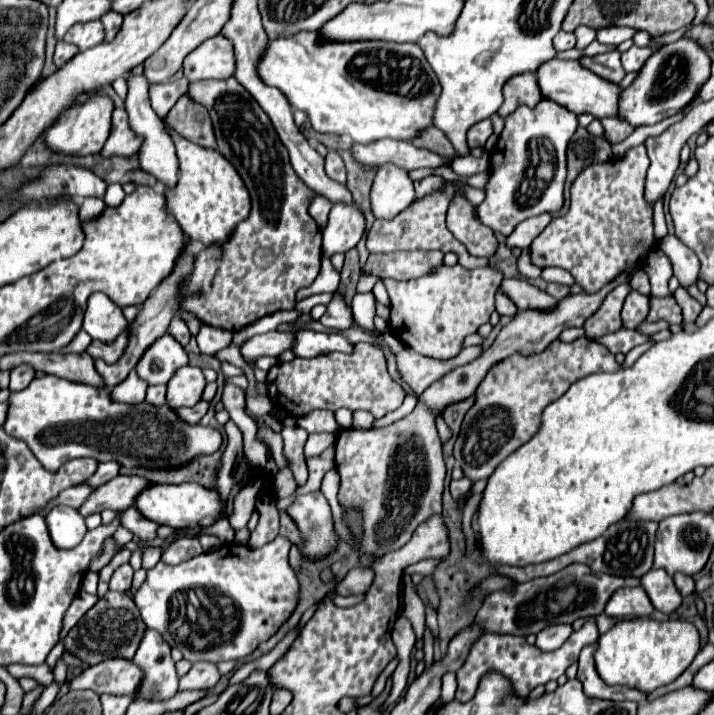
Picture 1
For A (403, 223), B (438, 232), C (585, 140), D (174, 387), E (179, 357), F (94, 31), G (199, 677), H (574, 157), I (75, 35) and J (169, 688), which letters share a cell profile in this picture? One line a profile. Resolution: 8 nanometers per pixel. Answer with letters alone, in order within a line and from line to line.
A B
C H
D
E
F I
G
J

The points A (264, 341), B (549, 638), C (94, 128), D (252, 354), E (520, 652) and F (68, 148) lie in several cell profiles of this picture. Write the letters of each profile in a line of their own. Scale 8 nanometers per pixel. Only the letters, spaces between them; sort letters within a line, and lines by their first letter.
A D
B
C F
E

